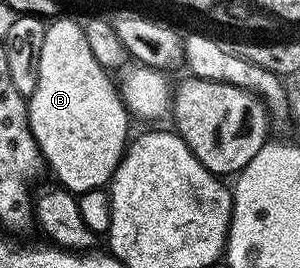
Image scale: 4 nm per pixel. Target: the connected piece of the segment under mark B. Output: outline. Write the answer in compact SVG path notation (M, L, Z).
M63 17L47 22L37 88L29 96L27 119L44 163L55 173L54 181L80 195L110 183L129 145L129 115L112 75L93 56L82 21Z

